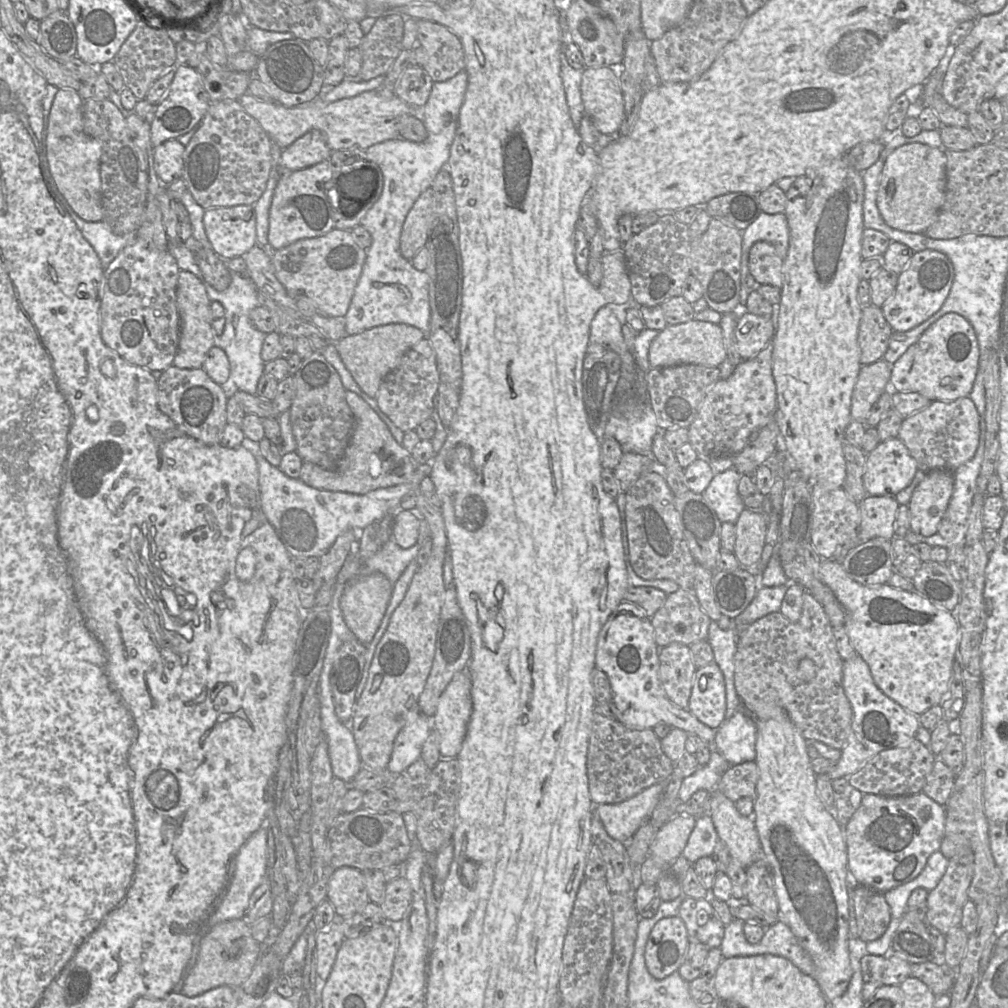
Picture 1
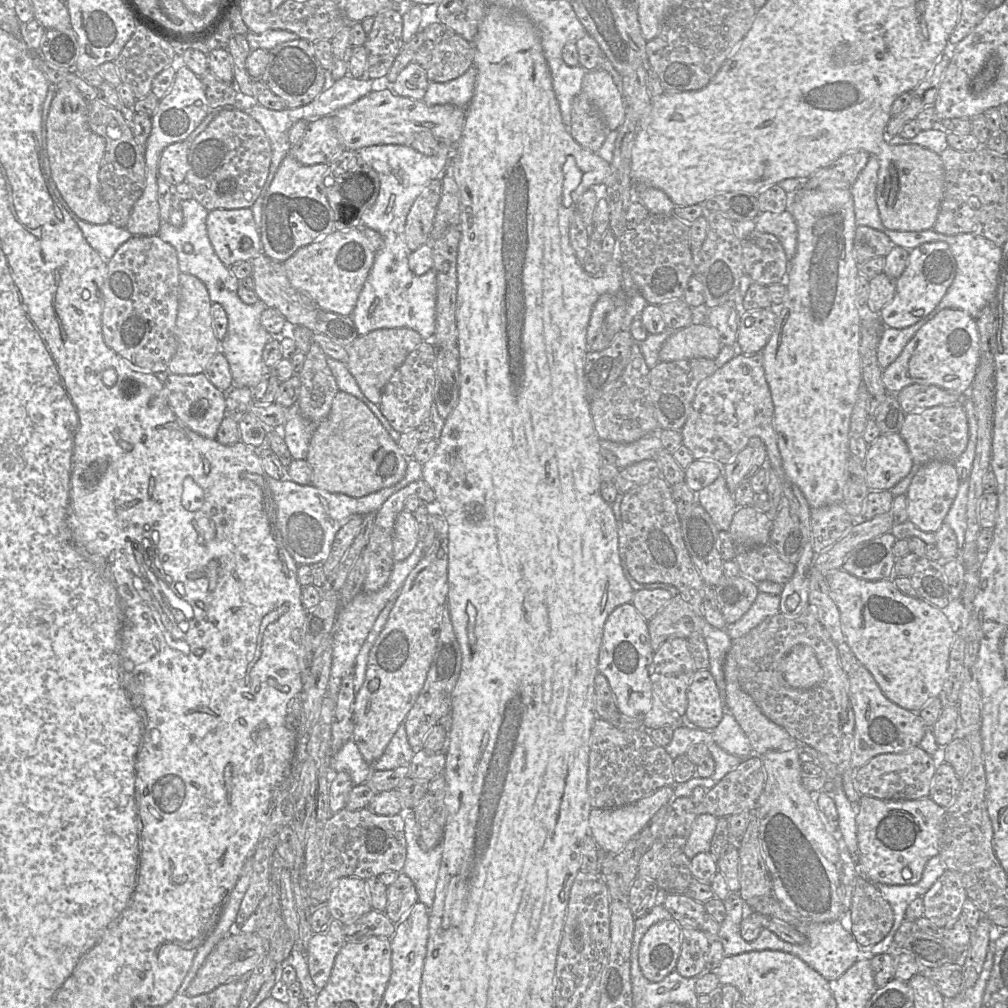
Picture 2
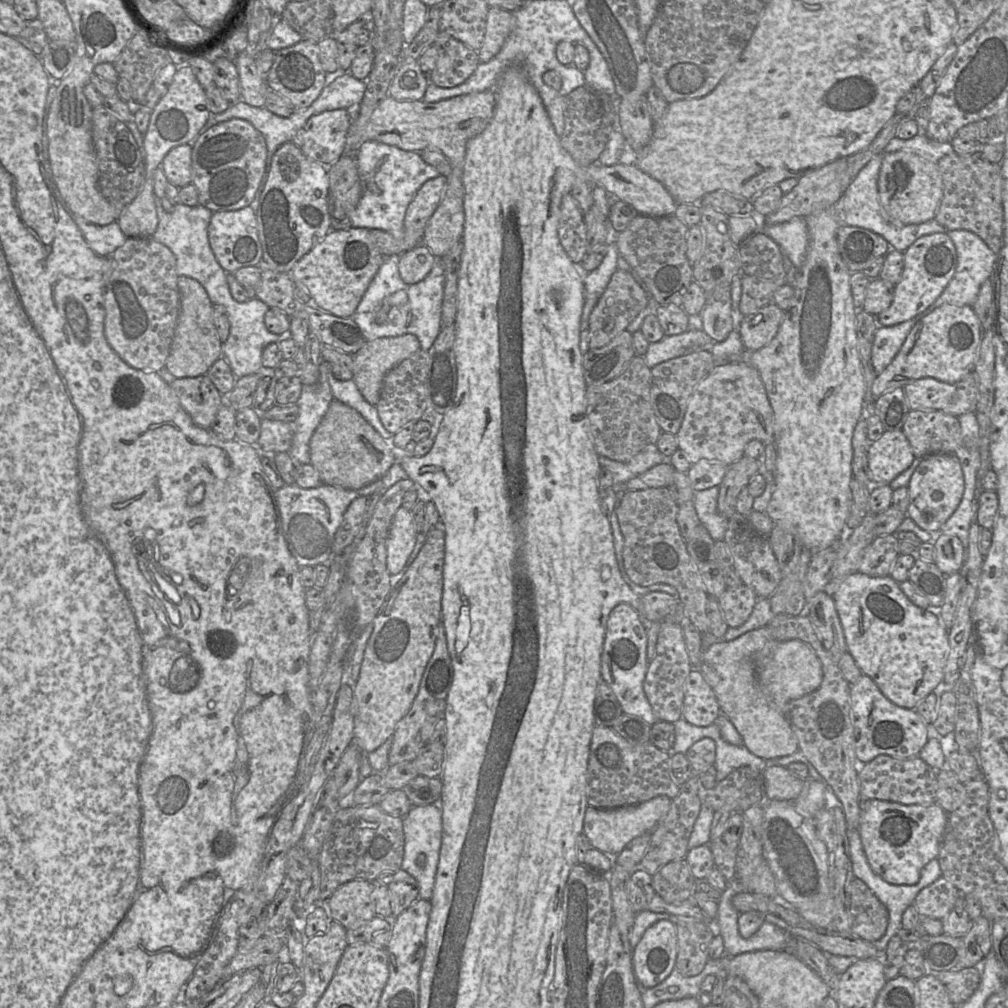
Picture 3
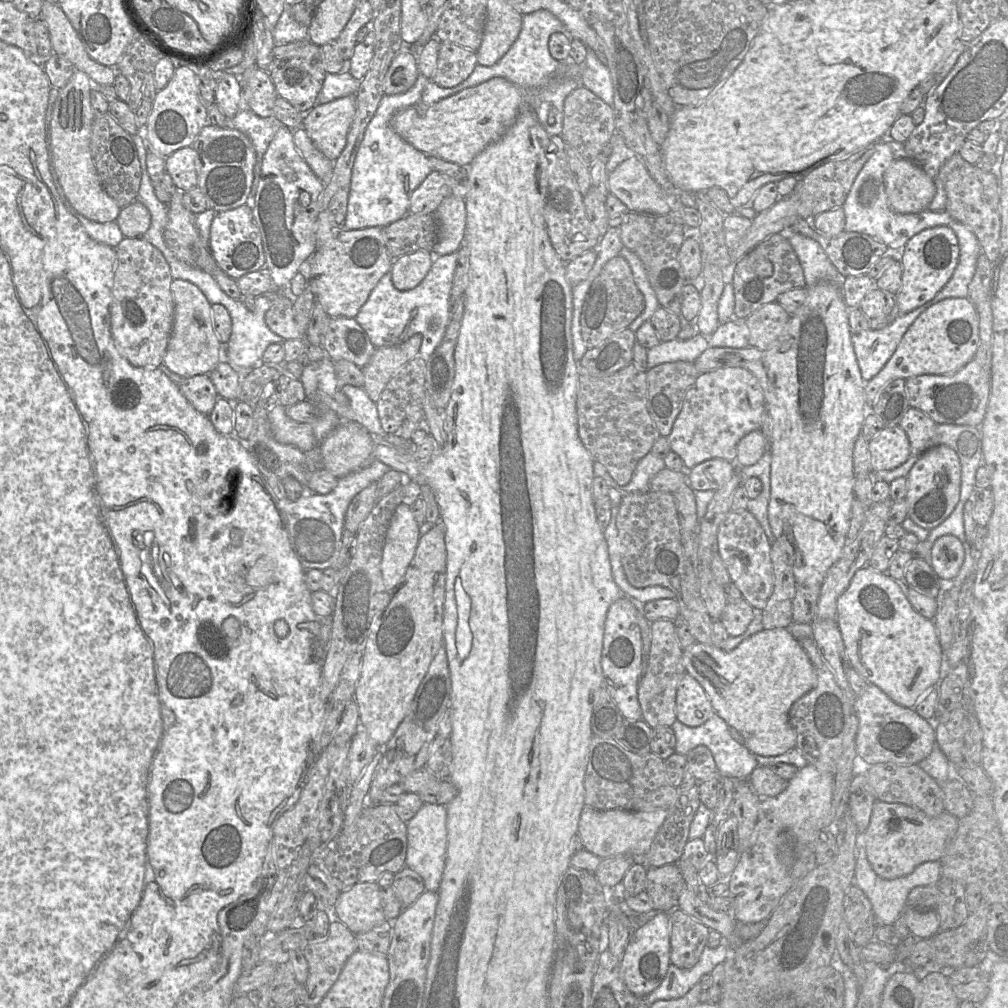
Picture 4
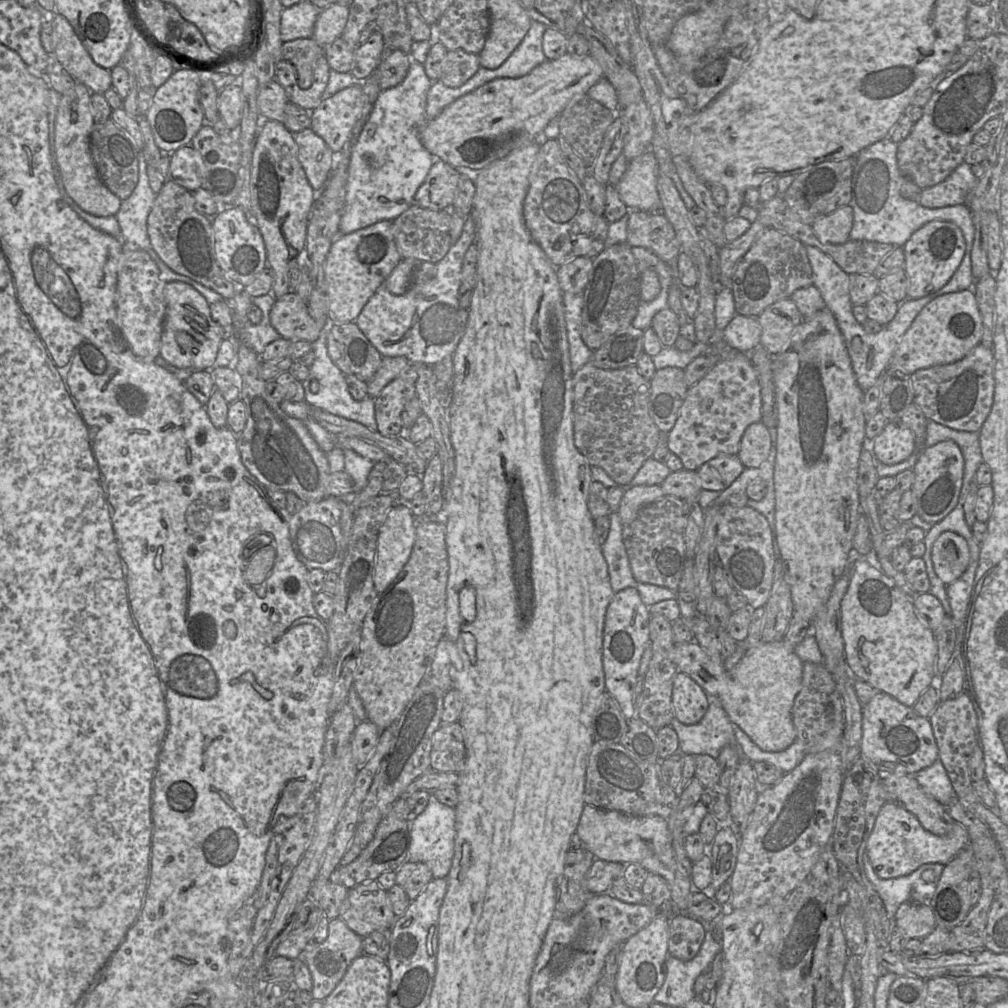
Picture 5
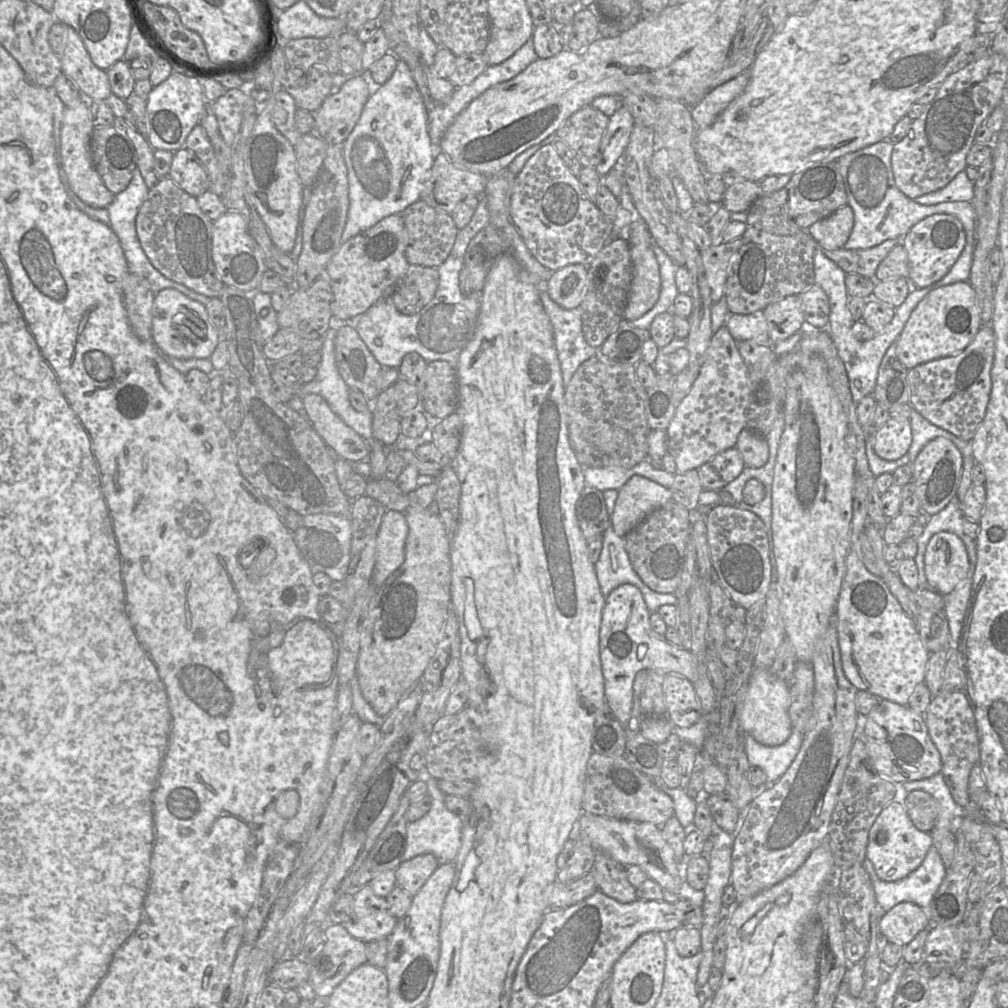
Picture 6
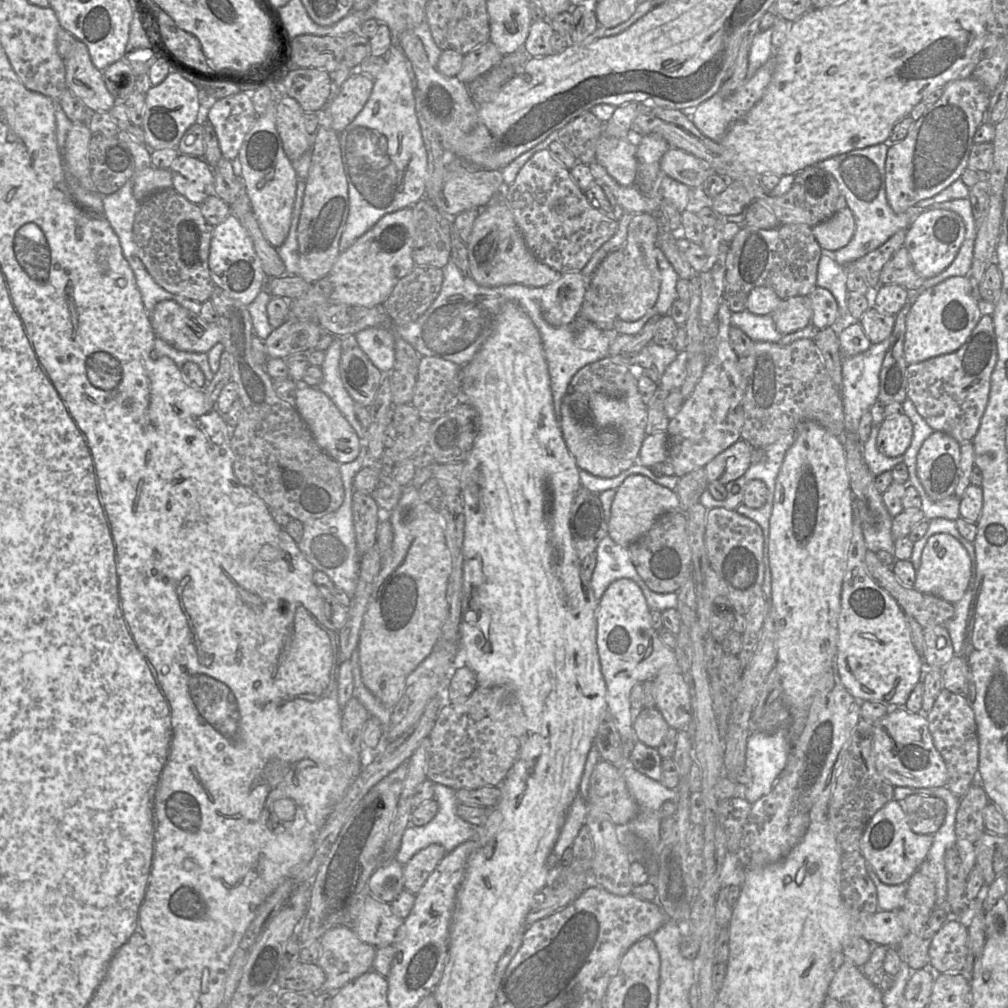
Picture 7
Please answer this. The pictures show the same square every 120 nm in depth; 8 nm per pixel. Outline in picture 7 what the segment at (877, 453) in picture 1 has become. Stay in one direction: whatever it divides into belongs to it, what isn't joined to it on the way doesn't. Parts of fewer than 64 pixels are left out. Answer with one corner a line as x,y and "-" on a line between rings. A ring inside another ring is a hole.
906,414
885,418
879,426
877,449
887,457
903,456
913,438
913,425

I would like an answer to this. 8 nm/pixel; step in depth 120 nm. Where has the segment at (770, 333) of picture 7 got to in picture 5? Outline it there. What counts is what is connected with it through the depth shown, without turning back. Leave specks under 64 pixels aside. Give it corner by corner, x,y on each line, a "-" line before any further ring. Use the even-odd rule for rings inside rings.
738,313
722,332
718,332
723,342
743,353
750,353
760,346
761,326
757,317
743,316

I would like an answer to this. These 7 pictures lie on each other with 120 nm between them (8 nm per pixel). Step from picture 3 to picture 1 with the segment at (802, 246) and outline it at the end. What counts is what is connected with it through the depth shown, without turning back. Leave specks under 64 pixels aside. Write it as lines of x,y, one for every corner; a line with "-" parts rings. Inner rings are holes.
761,212
754,222
742,231
741,283
746,283
749,273
749,251
754,243
766,241
772,244
781,259
789,248
789,226
785,213

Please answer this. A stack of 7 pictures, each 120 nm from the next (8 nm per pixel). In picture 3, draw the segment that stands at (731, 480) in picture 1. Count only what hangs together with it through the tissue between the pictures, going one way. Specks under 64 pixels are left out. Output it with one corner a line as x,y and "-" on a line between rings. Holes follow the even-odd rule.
719,486
700,490
694,493
693,503
696,514
716,542
723,540
730,519
722,516
717,508

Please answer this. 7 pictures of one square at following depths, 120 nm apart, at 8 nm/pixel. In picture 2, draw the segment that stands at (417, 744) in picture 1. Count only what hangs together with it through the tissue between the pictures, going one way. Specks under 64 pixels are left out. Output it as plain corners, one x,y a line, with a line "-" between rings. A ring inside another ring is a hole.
404,724
400,725
382,756
372,764
375,770
391,770
409,765
415,751
408,742

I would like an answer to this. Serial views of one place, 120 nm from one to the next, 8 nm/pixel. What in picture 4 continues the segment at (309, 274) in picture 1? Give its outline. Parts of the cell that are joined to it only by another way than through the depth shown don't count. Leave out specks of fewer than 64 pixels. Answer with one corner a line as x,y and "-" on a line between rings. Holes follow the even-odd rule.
383,228
343,229
312,255
308,287
329,317
355,318
381,277
390,271
393,259
386,248

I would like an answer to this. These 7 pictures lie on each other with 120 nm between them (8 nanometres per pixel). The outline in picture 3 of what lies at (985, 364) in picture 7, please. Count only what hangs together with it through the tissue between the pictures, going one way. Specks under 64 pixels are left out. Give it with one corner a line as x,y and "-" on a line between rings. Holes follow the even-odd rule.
974,372
953,384
922,378
903,389
910,410
941,411
955,417
976,411
978,388

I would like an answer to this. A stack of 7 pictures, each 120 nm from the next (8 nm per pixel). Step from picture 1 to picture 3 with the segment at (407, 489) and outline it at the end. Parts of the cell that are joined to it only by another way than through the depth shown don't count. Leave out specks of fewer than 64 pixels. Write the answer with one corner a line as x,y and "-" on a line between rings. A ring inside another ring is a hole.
398,462
378,480
358,490
344,489
322,484
316,488
301,488
296,484
284,485
274,490
287,547
300,568
328,564
333,557
335,534
340,527
345,511
357,497
369,497
375,492
385,492
395,483
406,479
407,474

